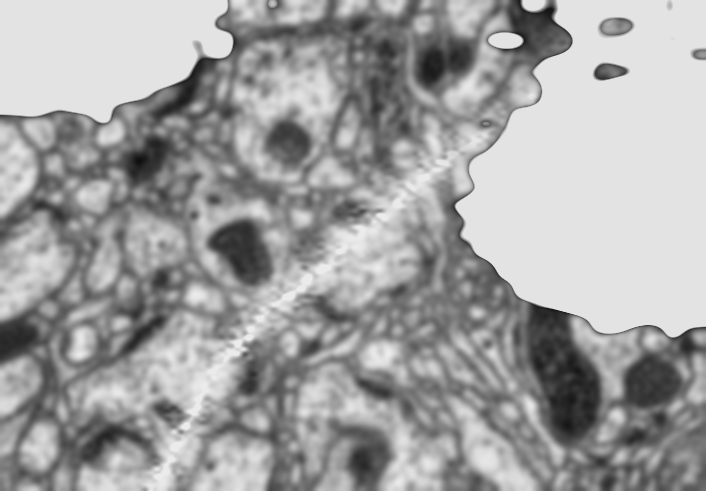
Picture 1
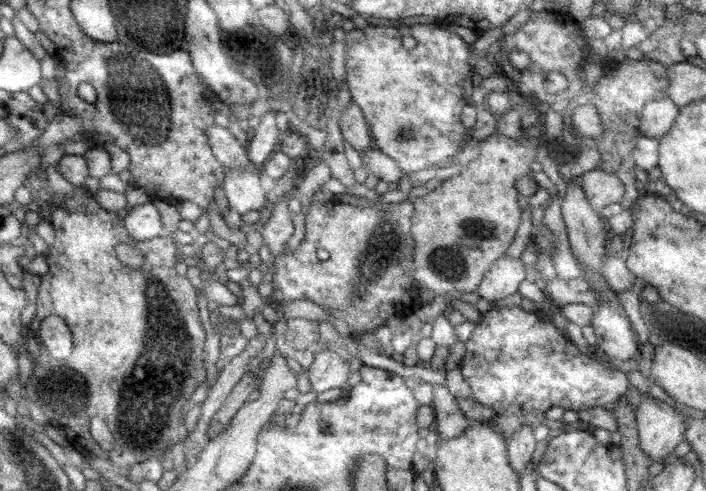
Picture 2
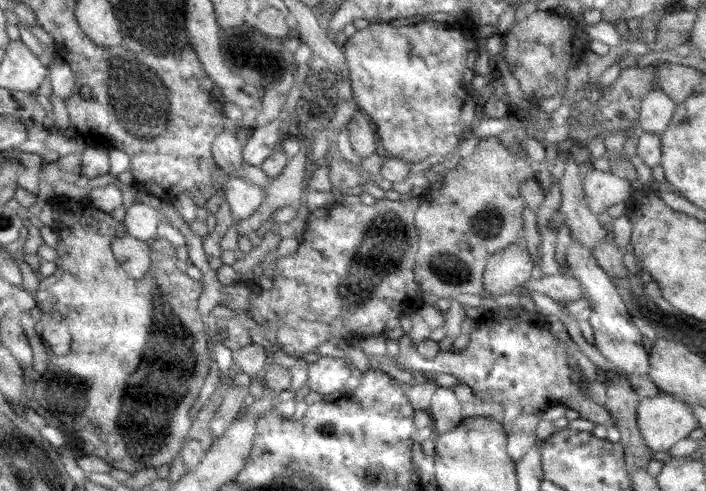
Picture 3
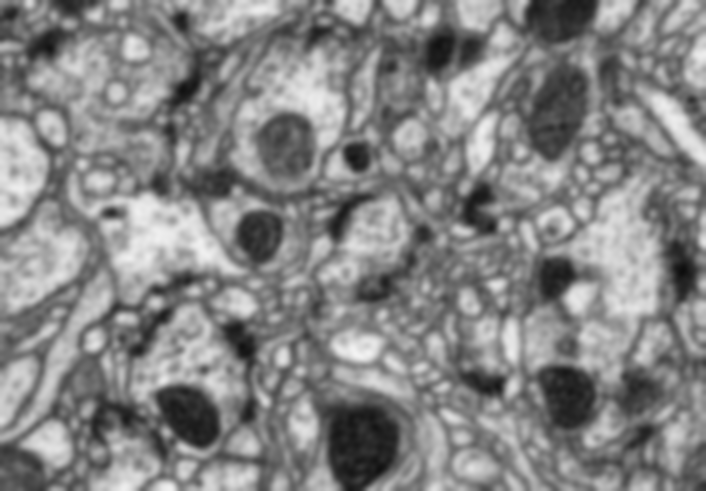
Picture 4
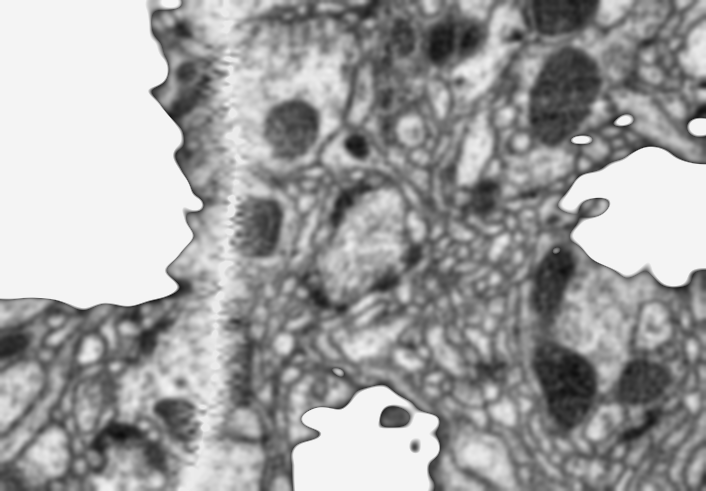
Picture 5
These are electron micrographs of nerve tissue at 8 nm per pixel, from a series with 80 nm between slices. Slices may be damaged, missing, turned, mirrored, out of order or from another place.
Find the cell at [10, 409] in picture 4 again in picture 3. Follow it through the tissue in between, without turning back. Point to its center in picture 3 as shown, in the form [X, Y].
[677, 373]

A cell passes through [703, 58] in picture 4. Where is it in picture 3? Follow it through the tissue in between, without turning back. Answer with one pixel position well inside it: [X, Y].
[22, 71]

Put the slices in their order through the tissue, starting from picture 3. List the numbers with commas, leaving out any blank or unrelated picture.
3, 2, 1, 5, 4

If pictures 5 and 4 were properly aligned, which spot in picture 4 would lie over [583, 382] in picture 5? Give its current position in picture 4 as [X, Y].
[582, 393]

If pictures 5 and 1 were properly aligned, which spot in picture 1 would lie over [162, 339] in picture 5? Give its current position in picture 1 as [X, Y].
[155, 337]

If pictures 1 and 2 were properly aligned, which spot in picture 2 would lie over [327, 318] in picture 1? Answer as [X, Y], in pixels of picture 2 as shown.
[385, 327]

